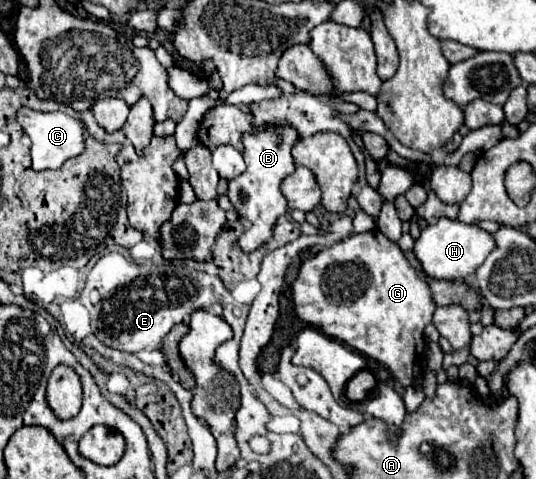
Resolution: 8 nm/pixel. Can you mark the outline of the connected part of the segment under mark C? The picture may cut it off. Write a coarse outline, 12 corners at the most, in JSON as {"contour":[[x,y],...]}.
{"contour":[[21,108],[35,170],[85,150],[85,126],[63,112]]}

